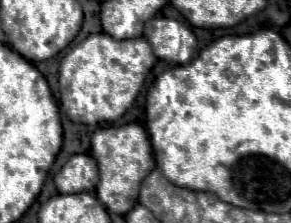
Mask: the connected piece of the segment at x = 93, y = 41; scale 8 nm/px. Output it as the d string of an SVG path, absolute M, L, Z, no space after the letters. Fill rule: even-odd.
M108 33L88 35L73 45L60 63L60 103L72 123L98 125L120 119L140 93L156 57L144 37L118 41Z

